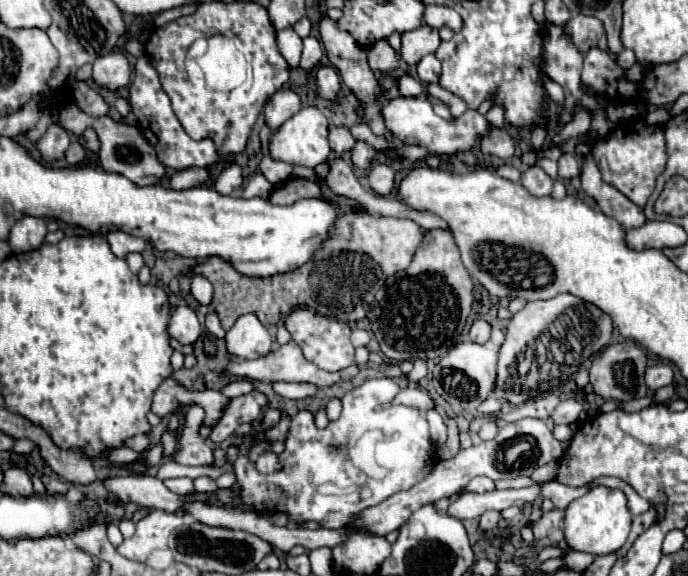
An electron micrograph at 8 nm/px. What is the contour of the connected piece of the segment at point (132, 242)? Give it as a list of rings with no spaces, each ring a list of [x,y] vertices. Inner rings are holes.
[[[108,231],[104,237],[106,237],[106,241],[110,243],[112,253],[114,253],[116,257],[122,257],[122,259],[124,259],[128,253],[132,253],[132,251],[142,253],[144,247],[146,247],[146,241],[144,241],[142,237],[132,237],[132,235],[122,233],[122,231]]]

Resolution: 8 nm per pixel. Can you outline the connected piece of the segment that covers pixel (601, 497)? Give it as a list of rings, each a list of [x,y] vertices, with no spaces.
[[[594,487],[580,499],[572,501],[566,507],[564,517],[564,537],[570,549],[592,553],[592,555],[608,555],[618,551],[630,533],[632,527],[632,511],[628,509],[628,499],[624,491],[610,487]]]

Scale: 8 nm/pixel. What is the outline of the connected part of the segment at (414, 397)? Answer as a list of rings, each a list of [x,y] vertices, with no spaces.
[[[406,387],[395,397],[394,403],[404,404],[414,408],[430,410],[434,402],[427,391],[420,387]]]

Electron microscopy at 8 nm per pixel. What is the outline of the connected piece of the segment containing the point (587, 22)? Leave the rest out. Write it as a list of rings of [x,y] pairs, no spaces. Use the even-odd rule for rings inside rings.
[[[588,15],[572,17],[564,29],[572,37],[572,41],[580,49],[580,53],[588,53],[592,47],[596,47],[598,39],[604,35],[602,21],[596,17],[588,17]]]

